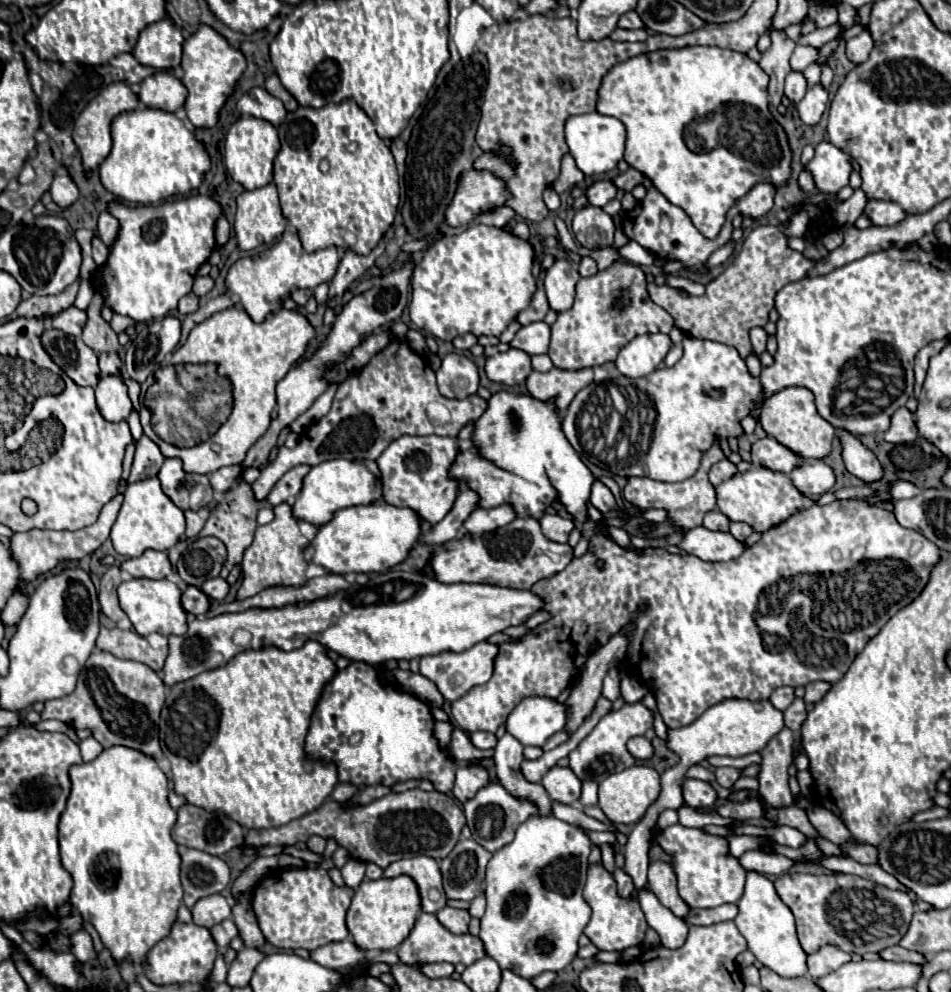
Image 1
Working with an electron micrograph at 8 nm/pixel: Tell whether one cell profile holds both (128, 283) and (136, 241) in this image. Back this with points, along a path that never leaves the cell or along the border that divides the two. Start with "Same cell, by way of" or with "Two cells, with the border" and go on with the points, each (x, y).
Same cell, by way of (137, 281), (130, 247)

